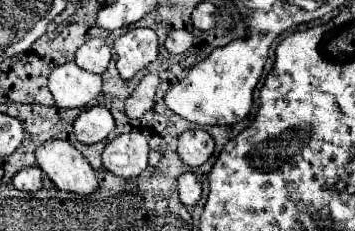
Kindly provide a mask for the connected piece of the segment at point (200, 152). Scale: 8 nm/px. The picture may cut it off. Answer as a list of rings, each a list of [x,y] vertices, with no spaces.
[[[203,129],[185,131],[179,137],[177,153],[185,165],[199,167],[213,155],[213,137]]]

